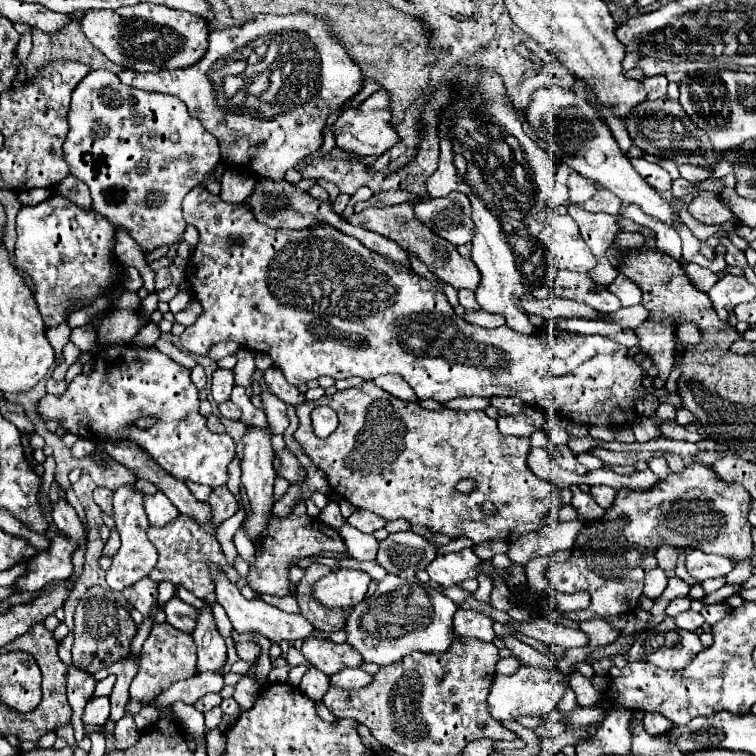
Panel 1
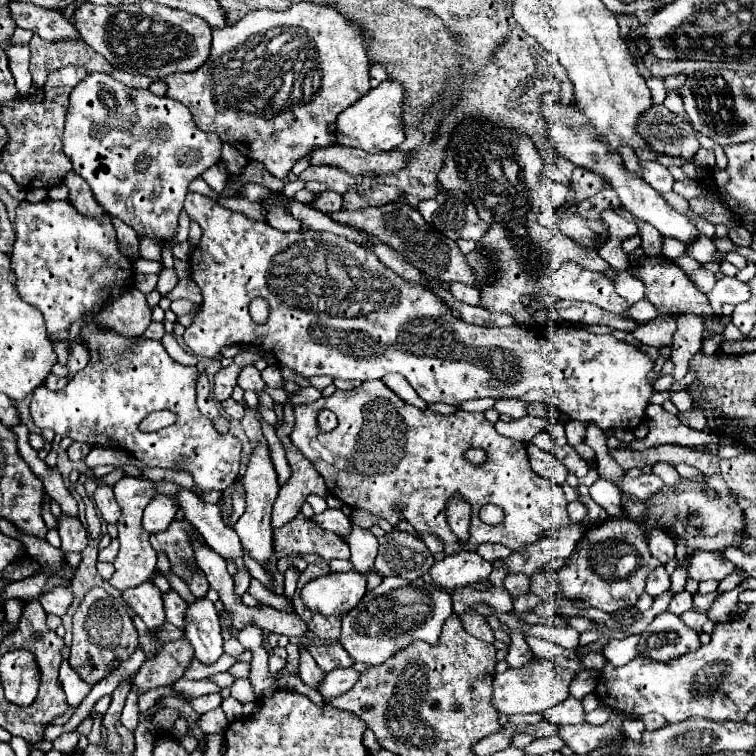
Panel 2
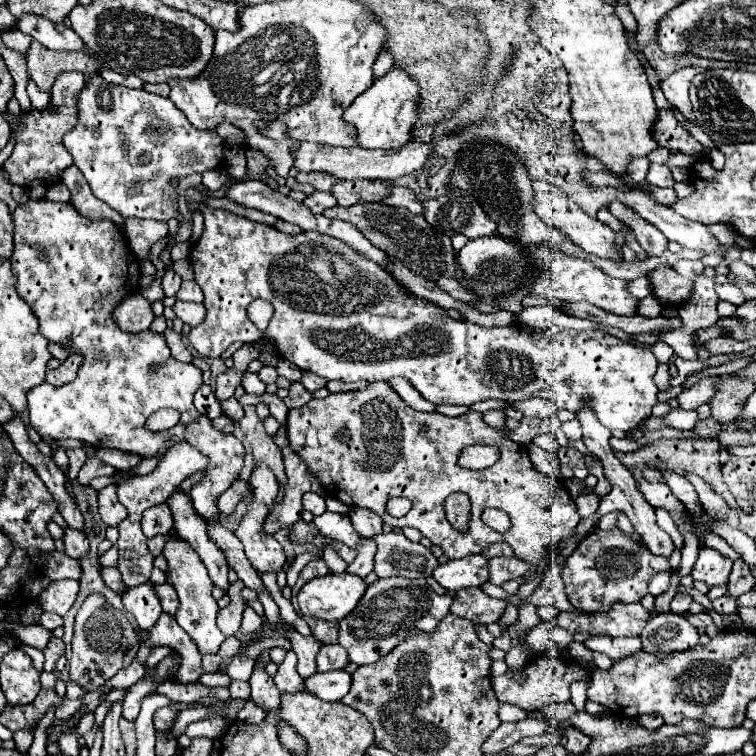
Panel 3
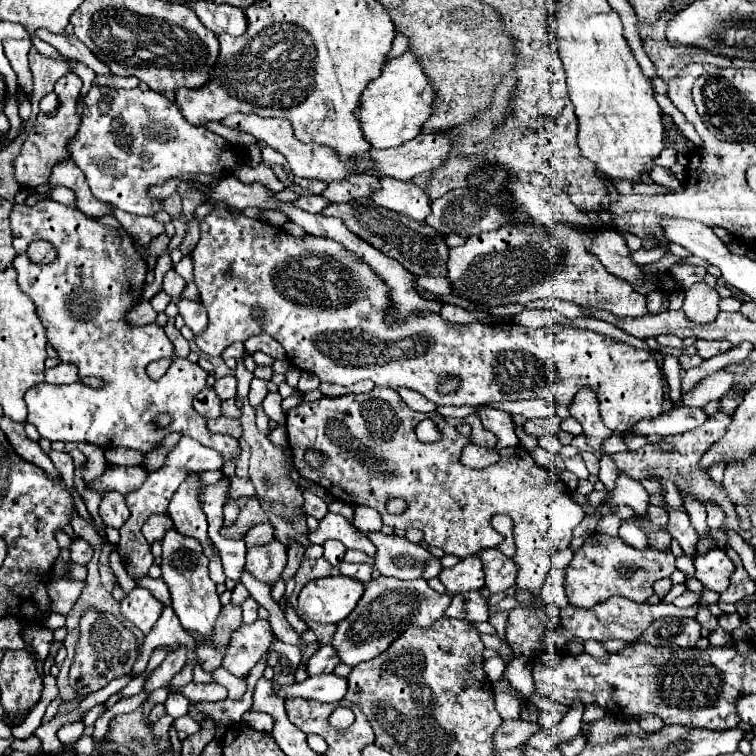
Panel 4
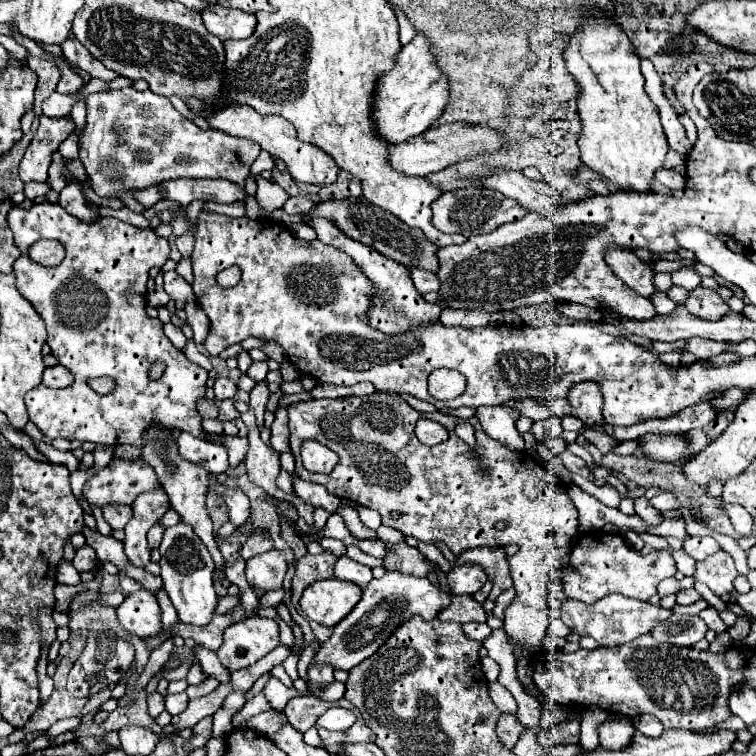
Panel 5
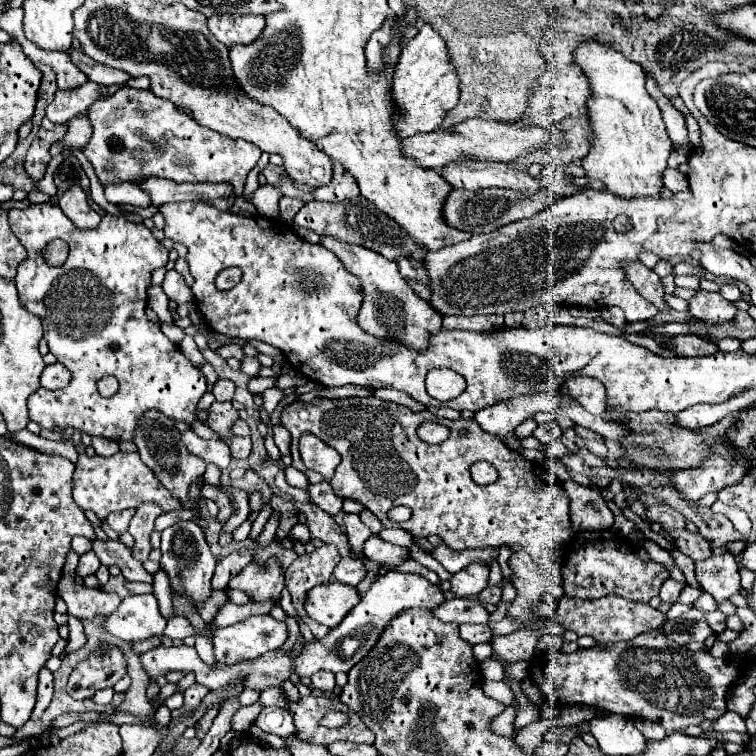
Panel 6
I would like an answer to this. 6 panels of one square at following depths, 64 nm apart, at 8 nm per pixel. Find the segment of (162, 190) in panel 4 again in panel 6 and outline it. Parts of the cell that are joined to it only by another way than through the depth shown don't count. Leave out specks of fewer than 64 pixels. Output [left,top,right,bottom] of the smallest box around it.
[104,182,151,207]

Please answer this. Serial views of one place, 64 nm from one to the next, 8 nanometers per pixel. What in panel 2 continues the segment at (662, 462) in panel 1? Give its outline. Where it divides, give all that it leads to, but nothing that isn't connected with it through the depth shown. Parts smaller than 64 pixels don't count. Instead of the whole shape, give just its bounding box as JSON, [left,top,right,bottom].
[654,464,682,486]

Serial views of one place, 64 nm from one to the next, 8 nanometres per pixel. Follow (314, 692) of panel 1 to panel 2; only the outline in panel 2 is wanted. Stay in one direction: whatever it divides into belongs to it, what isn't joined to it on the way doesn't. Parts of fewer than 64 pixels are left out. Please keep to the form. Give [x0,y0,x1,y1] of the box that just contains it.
[298,646,324,688]

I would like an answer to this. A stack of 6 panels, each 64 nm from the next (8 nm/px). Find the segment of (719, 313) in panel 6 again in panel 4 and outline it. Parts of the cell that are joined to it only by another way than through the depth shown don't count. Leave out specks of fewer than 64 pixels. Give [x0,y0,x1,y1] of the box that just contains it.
[682,282,720,324]

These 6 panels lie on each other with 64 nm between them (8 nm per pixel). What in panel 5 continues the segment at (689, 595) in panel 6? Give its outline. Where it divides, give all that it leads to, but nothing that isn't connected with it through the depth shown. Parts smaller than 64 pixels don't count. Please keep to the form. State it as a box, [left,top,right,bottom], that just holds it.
[676,588,702,604]

